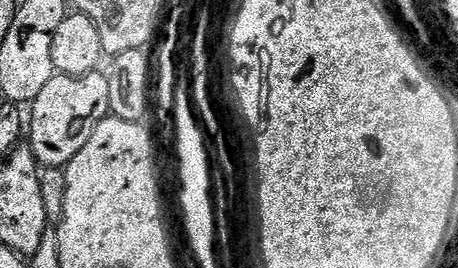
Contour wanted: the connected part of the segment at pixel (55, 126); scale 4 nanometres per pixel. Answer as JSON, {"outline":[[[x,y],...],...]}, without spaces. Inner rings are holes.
{"outline":[[[96,70],[90,72],[82,77],[70,77],[64,74],[55,74],[45,87],[42,87],[42,92],[33,102],[31,102],[30,109],[32,109],[32,119],[28,121],[28,135],[30,131],[30,138],[28,144],[32,148],[36,162],[43,168],[65,168],[69,162],[82,151],[82,147],[89,142],[93,137],[94,129],[98,123],[103,121],[105,117],[109,116],[111,109],[109,107],[110,87],[109,79],[105,72]]]}

